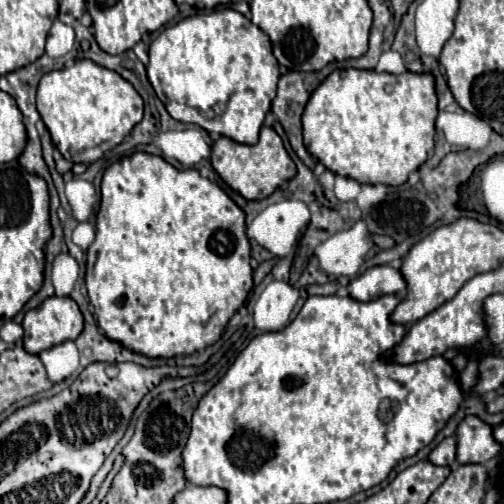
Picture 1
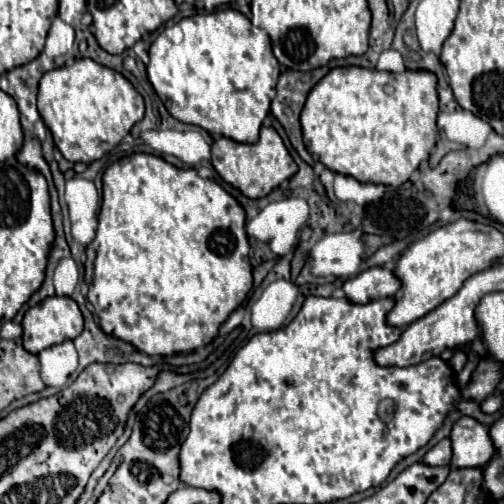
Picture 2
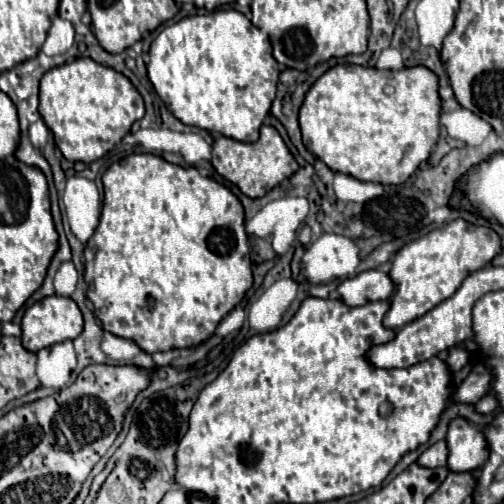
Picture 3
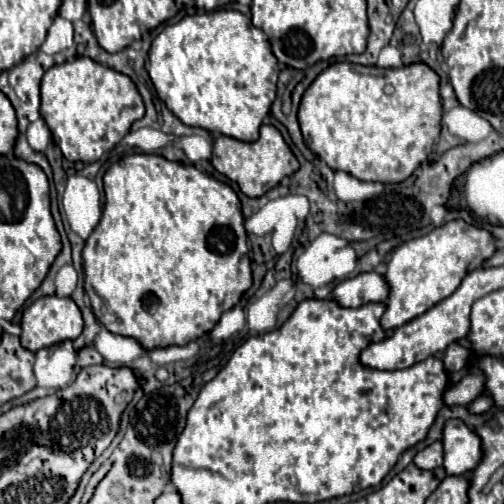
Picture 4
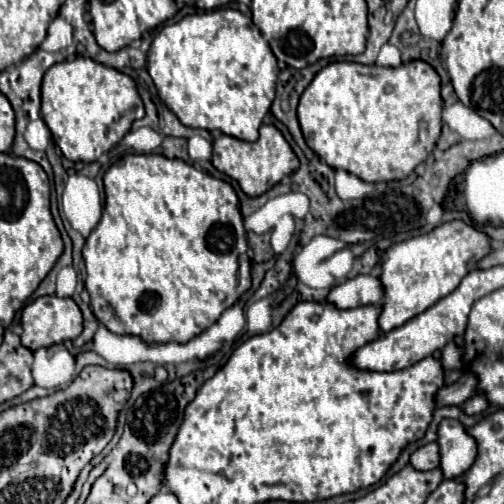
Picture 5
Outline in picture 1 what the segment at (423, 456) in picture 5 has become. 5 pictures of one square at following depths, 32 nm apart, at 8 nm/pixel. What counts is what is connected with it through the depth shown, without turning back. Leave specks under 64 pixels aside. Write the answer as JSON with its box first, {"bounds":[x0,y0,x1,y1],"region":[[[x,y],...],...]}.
{"bounds":[428,438,456,466],"region":[[[444,438],[430,454],[428,458],[436,466],[456,466],[456,444],[452,438]]]}

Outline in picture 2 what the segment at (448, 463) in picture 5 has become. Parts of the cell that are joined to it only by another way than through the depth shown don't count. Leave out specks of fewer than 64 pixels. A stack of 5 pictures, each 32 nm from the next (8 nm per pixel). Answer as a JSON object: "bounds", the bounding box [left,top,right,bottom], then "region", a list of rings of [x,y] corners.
{"bounds":[452,416,492,468],"region":[[[462,416],[452,424],[452,466],[456,468],[484,468],[492,458],[492,444],[488,444],[488,428],[476,420]]]}

